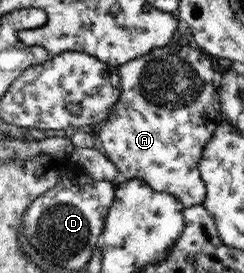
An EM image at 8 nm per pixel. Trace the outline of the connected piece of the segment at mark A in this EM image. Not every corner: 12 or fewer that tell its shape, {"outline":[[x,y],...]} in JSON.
{"outline":[[175,44],[118,66],[99,130],[122,179],[186,208],[219,65]]}

